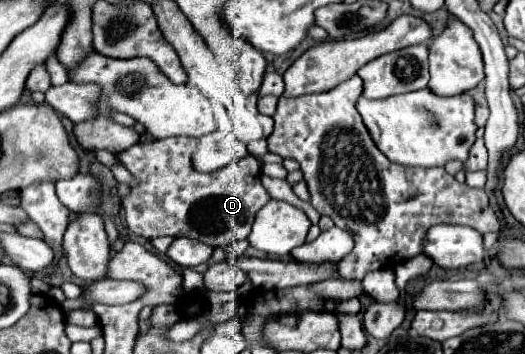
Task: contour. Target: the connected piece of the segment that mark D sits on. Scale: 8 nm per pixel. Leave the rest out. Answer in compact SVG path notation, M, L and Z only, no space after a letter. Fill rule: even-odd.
M168 137L150 145L136 143L120 153L120 161L138 181L130 195L122 199L130 231L146 239L182 235L210 247L232 245L242 231L248 231L256 211L270 201L260 183L258 161L246 155L218 171L202 173L192 167L196 143L192 137Z

